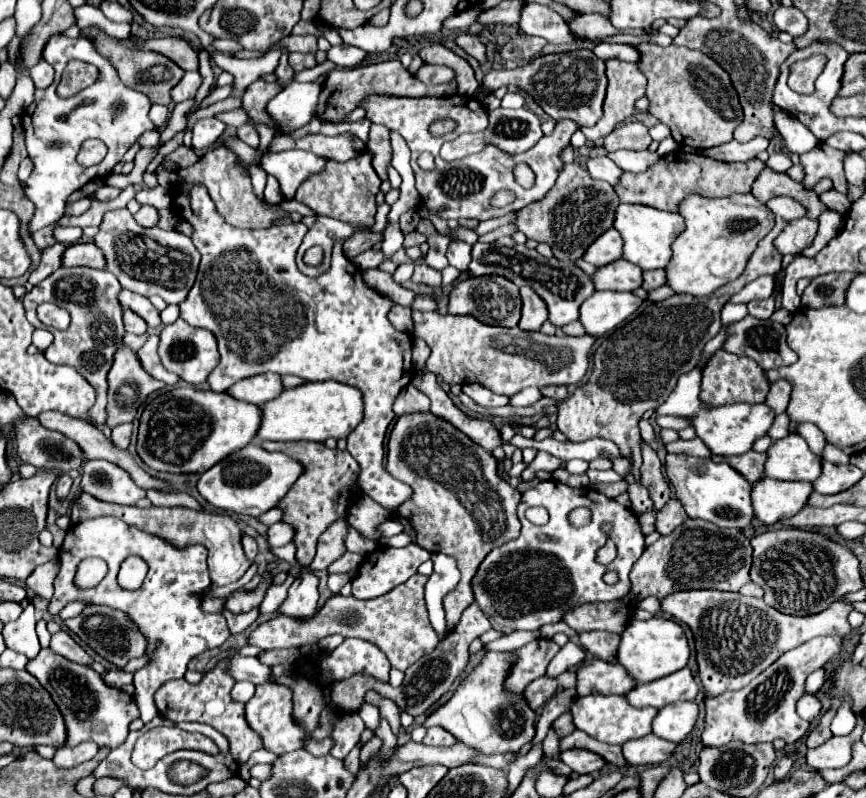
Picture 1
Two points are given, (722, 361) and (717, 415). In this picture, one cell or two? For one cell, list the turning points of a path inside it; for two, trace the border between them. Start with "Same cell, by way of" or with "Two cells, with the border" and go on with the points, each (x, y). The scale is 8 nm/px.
Two cells, with the border (702, 370), (700, 398), (701, 400), (703, 400), (703, 402), (705, 402), (705, 404), (711, 406), (720, 406), (725, 404), (736, 403), (764, 403)

